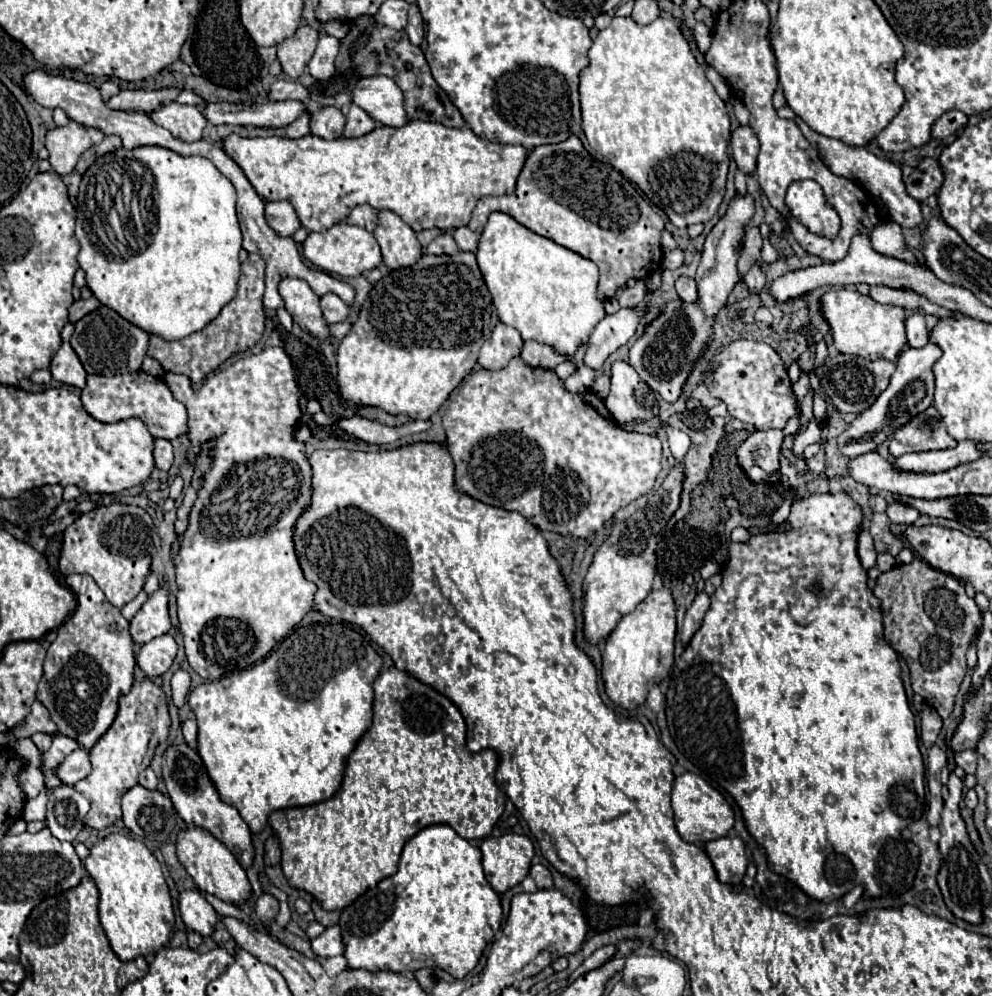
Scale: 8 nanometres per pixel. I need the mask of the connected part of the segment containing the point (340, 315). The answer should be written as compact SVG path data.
M327 293L321 297L321 309L323 309L323 315L325 315L325 321L327 323L341 323L349 317L351 309L347 303L343 303L337 295L333 293Z

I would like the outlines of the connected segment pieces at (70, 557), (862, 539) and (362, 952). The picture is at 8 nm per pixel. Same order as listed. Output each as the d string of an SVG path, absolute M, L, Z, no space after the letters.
M111 503L81 515L63 531L63 545L59 557L59 571L63 575L87 573L105 593L107 601L115 607L123 607L133 601L143 589L149 575L151 551L155 537L155 525L149 513L135 505Z
M859 531L859 533L857 533L857 555L859 555L859 561L861 561L863 569L875 567L877 553L875 553L873 537L869 535L869 531Z
M429 825L425 829L421 829L413 839L407 841L407 845L403 847L401 853L401 861L399 861L399 869L395 875L383 879L375 889L369 889L367 893L363 893L357 901L353 901L347 909L341 911L341 919L339 919L339 927L343 929L343 941L347 941L347 949L345 949L345 957L351 969L369 969L369 971L393 971L393 973L415 973L423 967L441 967L445 969L449 975L453 975L455 979L463 979L467 973L473 971L473 967L477 965L479 957L483 955L485 947L489 945L489 941L495 937L495 929L493 925L501 925L503 921L503 913L501 913L501 901L499 895L491 889L491 885L487 883L485 875L483 875L483 867L481 867L481 849L471 845L467 839L459 837L453 827L449 825Z

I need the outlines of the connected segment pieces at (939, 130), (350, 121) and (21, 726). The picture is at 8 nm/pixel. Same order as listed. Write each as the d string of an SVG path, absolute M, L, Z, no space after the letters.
M947 111L943 113L931 127L931 137L933 139L945 139L949 135L953 135L959 127L963 127L967 123L967 115L961 111Z
M353 103L351 111L347 113L347 125L345 125L343 137L361 137L361 135L373 131L375 127L377 127L377 123L371 119L371 115Z
M35 701L31 705L29 715L21 723L17 723L11 731L13 731L15 739L25 739L25 737L31 737L33 733L39 733L39 731L55 735L55 723L51 721L51 717L47 717L47 711L43 709L43 705L39 705L39 701Z

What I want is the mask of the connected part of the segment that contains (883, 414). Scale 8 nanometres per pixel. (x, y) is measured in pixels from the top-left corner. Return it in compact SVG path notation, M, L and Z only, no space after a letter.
M927 343L925 347L909 347L903 351L897 359L897 369L891 375L889 387L877 397L875 405L867 409L863 415L859 415L855 421L847 425L847 429L839 435L839 449L847 457L857 457L869 451L875 451L877 445L881 445L891 433L903 425L903 421L911 419L911 413L921 413L929 405L933 405L933 387L935 387L935 377L933 377L933 363L941 357L941 349L935 343Z

